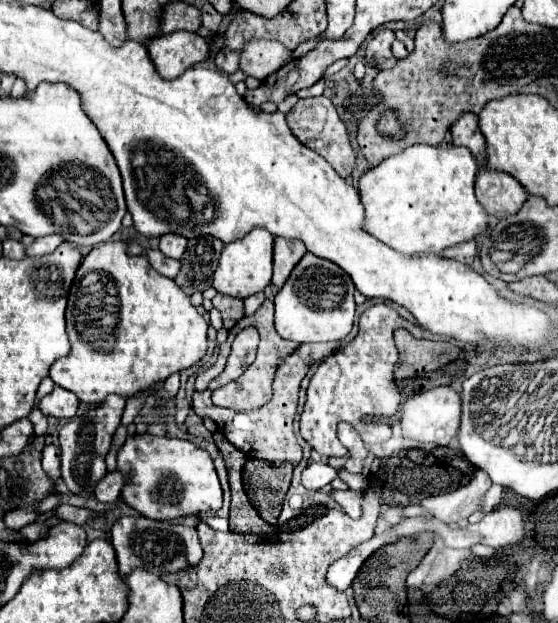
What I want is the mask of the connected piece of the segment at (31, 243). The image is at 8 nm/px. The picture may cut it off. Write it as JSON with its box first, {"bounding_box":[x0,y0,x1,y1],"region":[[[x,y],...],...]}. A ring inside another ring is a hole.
{"bounding_box":[21,234,65,256],"region":[[[59,234],[41,236],[41,238],[25,236],[21,242],[27,250],[27,256],[47,256],[47,254],[53,254],[57,250],[57,246],[61,246],[65,242],[65,238]]]}

